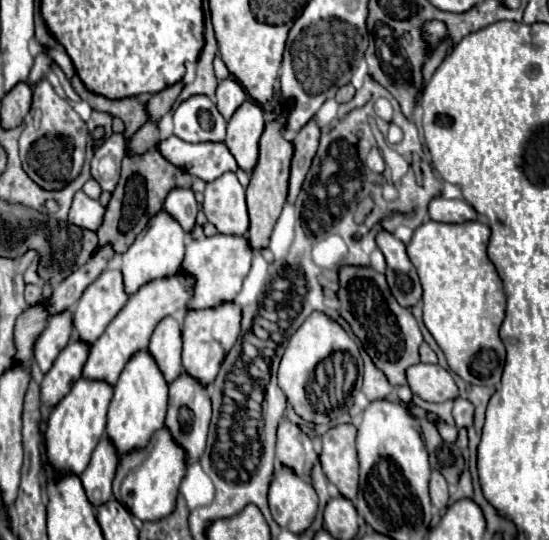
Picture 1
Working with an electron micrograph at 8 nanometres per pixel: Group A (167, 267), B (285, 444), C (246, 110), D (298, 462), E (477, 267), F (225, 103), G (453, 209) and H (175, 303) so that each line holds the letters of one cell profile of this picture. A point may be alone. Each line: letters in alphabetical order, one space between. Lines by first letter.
A
B D
C
E
F
G
H

